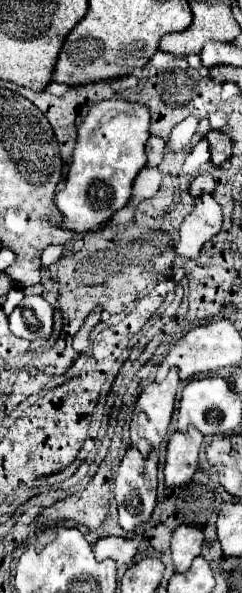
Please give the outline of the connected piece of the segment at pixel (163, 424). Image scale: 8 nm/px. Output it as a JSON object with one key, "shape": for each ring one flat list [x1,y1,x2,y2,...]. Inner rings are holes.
{"shape":[[172,368,164,382,148,384,134,406,130,436,132,446,136,446,142,452,142,456,148,456,150,450,158,448,166,436,174,410,178,382,178,372,176,368]]}

